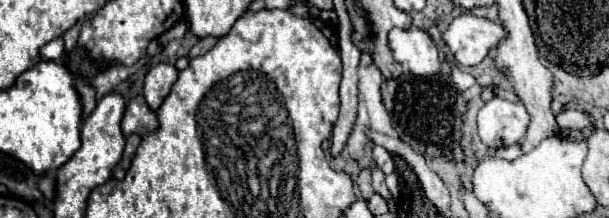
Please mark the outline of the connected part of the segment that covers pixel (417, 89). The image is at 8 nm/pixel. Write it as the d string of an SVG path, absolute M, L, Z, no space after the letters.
M403 73L397 81L385 81L381 87L383 103L393 119L399 137L423 157L443 157L455 161L461 155L461 119L467 113L465 97L453 87L449 75L437 73L437 77L413 77Z

